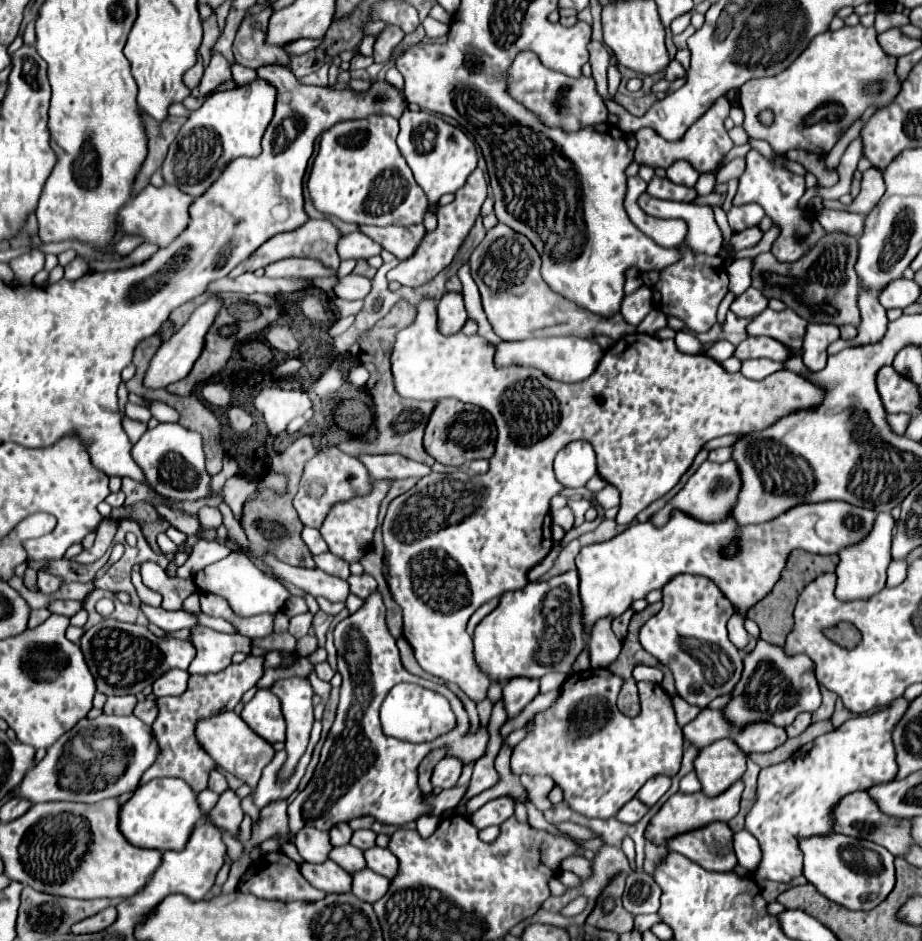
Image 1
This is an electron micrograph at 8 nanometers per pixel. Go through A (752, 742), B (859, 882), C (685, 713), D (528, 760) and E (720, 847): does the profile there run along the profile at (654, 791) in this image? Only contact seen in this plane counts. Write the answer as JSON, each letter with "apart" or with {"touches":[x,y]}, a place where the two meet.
{"A":"apart","B":"apart","C":"apart","D":{"touches":[649,779]},"E":"apart"}

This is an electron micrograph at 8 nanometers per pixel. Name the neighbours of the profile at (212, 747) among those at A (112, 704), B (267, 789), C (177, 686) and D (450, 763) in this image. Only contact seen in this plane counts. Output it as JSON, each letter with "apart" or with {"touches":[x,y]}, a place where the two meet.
{"A":"apart","B":{"touches":[263,769]},"C":"apart","D":"apart"}

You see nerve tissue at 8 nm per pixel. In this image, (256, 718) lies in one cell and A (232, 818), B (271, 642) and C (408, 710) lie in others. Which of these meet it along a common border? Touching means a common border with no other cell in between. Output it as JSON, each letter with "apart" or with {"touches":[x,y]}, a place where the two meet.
{"A":"apart","B":"apart","C":"apart"}

